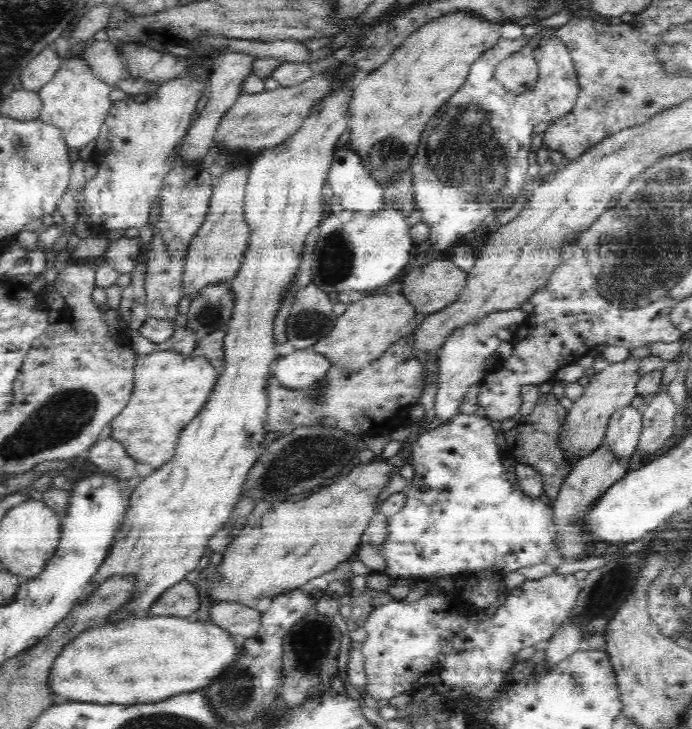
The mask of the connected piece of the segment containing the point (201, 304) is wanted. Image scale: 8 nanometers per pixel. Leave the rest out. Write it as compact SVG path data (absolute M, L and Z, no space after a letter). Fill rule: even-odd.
M218 281L205 286L192 300L188 310L187 325L200 338L223 329L231 320L234 295L229 281Z

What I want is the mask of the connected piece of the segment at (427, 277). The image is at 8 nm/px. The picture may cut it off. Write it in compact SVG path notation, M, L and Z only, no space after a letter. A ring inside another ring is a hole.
M449 259L432 260L406 276L402 294L418 313L438 313L458 300L468 275Z

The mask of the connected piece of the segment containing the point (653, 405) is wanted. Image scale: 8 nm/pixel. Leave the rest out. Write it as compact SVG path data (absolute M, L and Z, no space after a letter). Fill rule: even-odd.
M657 390L655 397L644 406L642 430L639 436L640 456L654 456L669 447L675 434L676 404L668 391Z

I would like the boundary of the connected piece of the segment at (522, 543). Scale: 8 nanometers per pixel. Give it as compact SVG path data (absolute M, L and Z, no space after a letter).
M461 412L453 416L452 420L448 420L448 422L442 423L432 428L432 430L418 435L417 440L411 444L410 464L414 468L414 476L403 491L407 496L405 508L394 517L389 518L389 532L383 551L386 566L382 570L375 572L384 576L406 577L410 579L410 583L422 586L436 583L437 579L443 576L446 577L448 574L458 574L458 572L475 573L487 567L496 567L496 569L503 573L505 571L519 571L520 568L545 563L551 544L555 543L557 536L556 532L552 530L553 510L550 508L550 505L542 503L538 497L528 496L522 492L515 478L515 473L509 472L502 465L500 454L501 451L498 448L498 444L496 444L496 431L492 427L492 420L486 416L466 415Z

